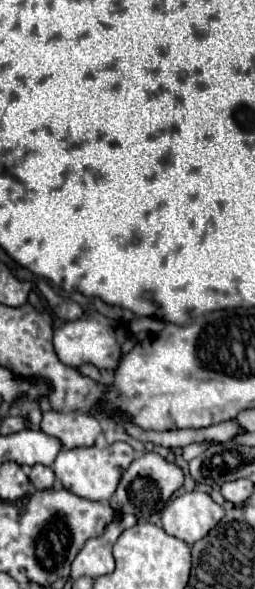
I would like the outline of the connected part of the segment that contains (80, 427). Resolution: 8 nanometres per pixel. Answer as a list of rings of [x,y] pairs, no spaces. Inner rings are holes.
[[[46,411],[42,415],[40,429],[52,437],[58,437],[64,449],[92,447],[94,439],[102,431],[98,419],[82,411],[70,411],[70,413]]]

